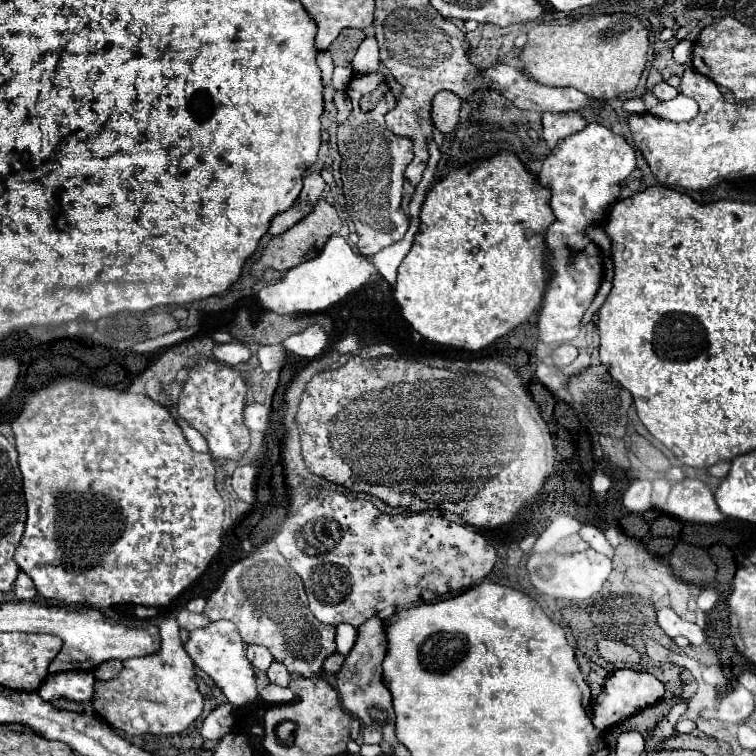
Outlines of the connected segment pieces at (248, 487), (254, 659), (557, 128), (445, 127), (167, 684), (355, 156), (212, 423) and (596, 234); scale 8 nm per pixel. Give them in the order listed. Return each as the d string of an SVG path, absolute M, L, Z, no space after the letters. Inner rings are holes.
M239 465L231 477L233 491L241 501L251 503L255 499L255 477L257 477L257 467L255 465Z
M247 645L247 657L251 661L251 665L259 671L267 671L267 667L271 665L273 661L273 655L267 647L263 645Z
M543 113L543 139L545 139L547 147L555 147L555 143L559 139L579 133L585 125L587 123L579 113L575 113L575 115Z
M439 91L433 99L433 121L439 131L449 133L455 129L459 121L459 109L461 109L461 99L453 91Z
M175 617L159 625L161 651L147 657L125 659L123 669L109 681L95 681L95 695L91 699L93 711L109 723L115 731L125 735L171 735L183 733L203 711L203 697L197 689L193 661L183 651L179 639L179 625Z
M383 73L355 75L347 87L347 95L353 103L351 115L339 125L337 147L343 157L341 179L343 195L347 199L347 213L355 221L355 231L359 235L359 253L371 255L397 241L401 241L409 229L409 215L401 211L401 193L403 193L403 171L407 167L407 139L391 135L385 127L385 115L397 105L397 99L391 89L375 103L373 109L361 109L361 97L373 93L387 79ZM377 145L377 147L375 147Z
M211 359L201 361L201 365L197 365L185 381L185 387L177 401L177 413L207 439L213 459L239 463L249 451L249 431L243 425L241 417L241 409L245 405L245 389L247 385L241 373Z
M588 227L586 229L587 236L594 241L603 251L606 257L611 256L611 240L601 227Z

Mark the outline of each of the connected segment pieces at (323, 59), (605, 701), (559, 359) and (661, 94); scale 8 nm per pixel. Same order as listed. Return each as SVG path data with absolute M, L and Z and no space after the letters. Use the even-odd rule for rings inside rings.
M328 50L320 51L317 55L317 64L321 69L323 81L328 82L328 84L331 85L334 68L331 53L329 53Z
M627 667L617 669L617 671L609 673L603 691L593 699L593 723L597 729L607 731L613 725L625 721L627 717L639 713L641 709L655 705L657 701L663 699L663 695L665 695L665 685L657 677L653 677L649 673L639 673L639 671L633 671Z
M559 345L557 349L553 349L553 353L551 353L551 361L553 361L553 365L557 365L557 367L567 367L567 365L571 365L575 359L577 359L577 349L573 347L573 345Z
M665 81L657 83L657 85L655 85L655 89L653 89L653 93L655 93L661 101L669 101L669 99L673 99L673 97L677 97L677 95L679 95L679 91L677 91L675 87L671 87L669 83L665 83Z

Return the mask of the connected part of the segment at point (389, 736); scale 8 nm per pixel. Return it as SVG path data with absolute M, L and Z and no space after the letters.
M371 617L363 627L357 629L357 641L349 655L345 657L341 671L337 673L337 689L341 695L341 705L351 715L359 717L365 725L371 725L383 733L387 743L395 741L395 715L391 705L391 693L381 681L383 669L381 663L387 655L387 637L383 629L383 619Z

